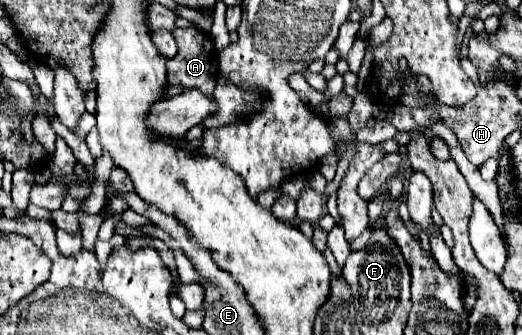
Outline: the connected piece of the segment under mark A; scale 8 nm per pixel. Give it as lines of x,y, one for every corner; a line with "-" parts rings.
176,29
174,39
178,43
178,53
174,59
168,59
168,81
170,85
182,85
184,89
198,89
204,95
212,97
214,85
218,79
218,61
212,39
200,29

